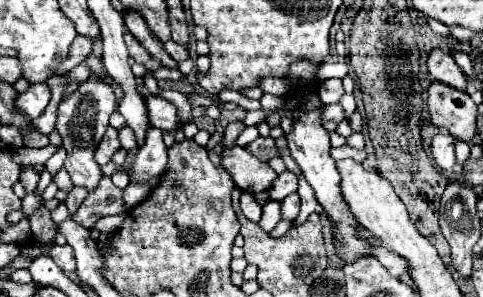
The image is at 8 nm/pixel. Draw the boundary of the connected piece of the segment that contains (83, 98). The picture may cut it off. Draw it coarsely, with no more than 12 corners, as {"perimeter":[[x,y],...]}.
{"perimeter":[[98,75],[62,95],[56,131],[74,185],[96,191],[94,151],[118,111]]}

